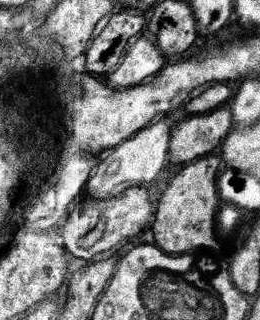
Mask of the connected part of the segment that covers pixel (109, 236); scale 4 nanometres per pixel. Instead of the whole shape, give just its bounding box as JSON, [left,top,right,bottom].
[61,187,155,262]

